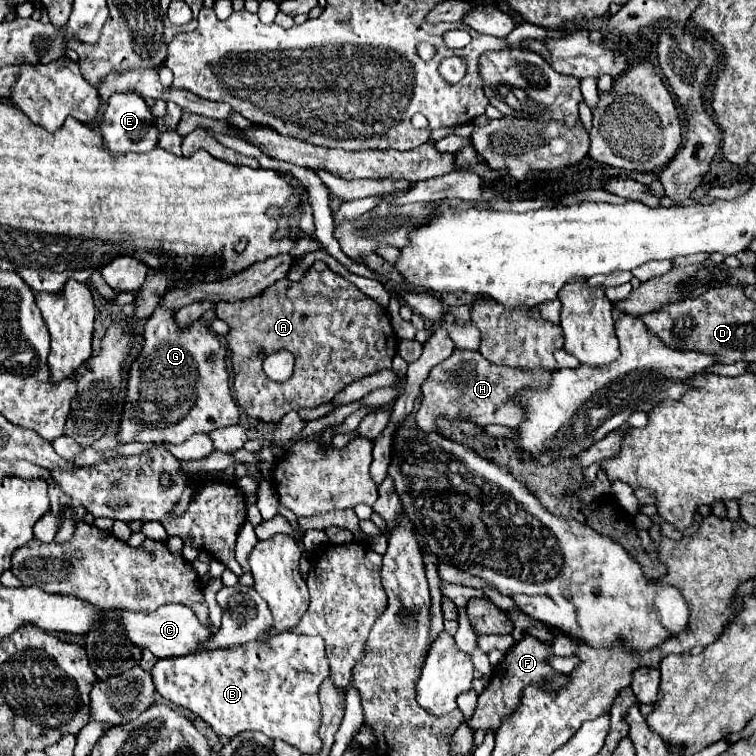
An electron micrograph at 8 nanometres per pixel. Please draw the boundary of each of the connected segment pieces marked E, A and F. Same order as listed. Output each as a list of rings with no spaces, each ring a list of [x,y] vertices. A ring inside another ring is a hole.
[[[134,91],[114,93],[108,99],[106,111],[104,111],[102,121],[100,121],[100,133],[102,133],[104,143],[108,145],[108,149],[114,151],[114,153],[152,151],[158,145],[158,137],[160,137],[160,131],[156,127],[154,115],[150,113],[150,107],[140,97],[140,93],[134,93]]]
[[[316,261],[300,281],[280,279],[260,295],[242,299],[242,301],[222,301],[216,303],[218,319],[230,325],[228,333],[228,349],[232,349],[232,371],[234,371],[234,391],[238,405],[250,415],[268,423],[278,423],[282,415],[300,407],[320,407],[332,401],[332,397],[342,391],[346,385],[360,381],[380,369],[392,367],[392,355],[396,355],[396,333],[390,321],[390,315],[384,307],[380,307],[374,299],[364,295],[356,285],[338,273],[330,271],[326,263]],[[276,351],[290,351],[296,357],[294,375],[288,381],[276,383],[268,379],[262,369],[262,361],[266,355]]]
[[[526,635],[520,643],[516,643],[512,649],[508,649],[506,655],[504,655],[504,659],[494,667],[494,673],[492,673],[492,679],[490,679],[488,687],[484,689],[484,693],[480,693],[478,707],[474,709],[474,715],[466,721],[468,727],[472,731],[482,729],[484,733],[486,731],[496,733],[500,729],[502,721],[506,721],[508,717],[512,717],[512,713],[518,709],[520,699],[522,699],[522,691],[528,685],[540,685],[548,693],[556,693],[558,689],[566,687],[570,683],[570,675],[554,671],[548,665],[550,657],[554,657],[552,647],[548,643],[538,641],[536,637],[530,637],[530,635]]]

